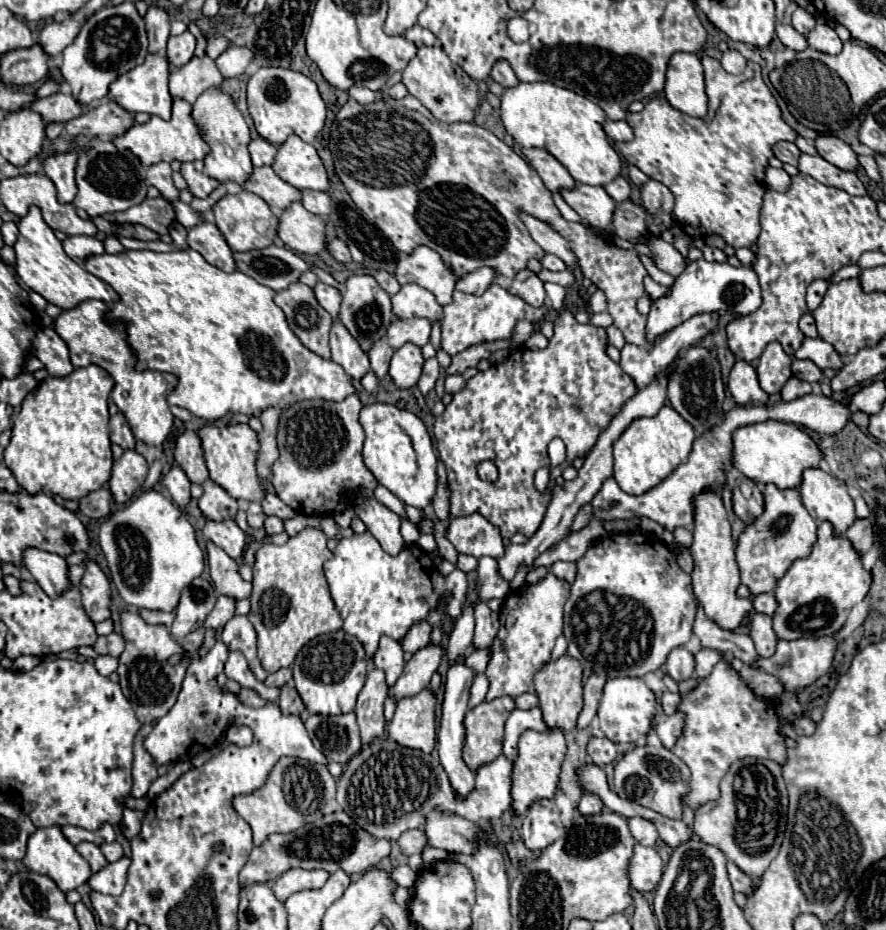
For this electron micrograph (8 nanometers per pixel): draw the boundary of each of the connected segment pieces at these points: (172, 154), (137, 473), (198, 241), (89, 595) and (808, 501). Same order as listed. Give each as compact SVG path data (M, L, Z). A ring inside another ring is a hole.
M174 99L172 103L172 117L166 121L162 117L150 117L150 121L142 123L142 125L132 125L126 133L118 135L112 139L112 143L116 147L120 147L122 151L128 149L132 155L136 155L140 159L140 163L144 167L156 165L160 161L172 163L172 161L192 161L192 159L204 159L208 153L208 145L204 143L204 139L198 133L198 127L190 115L192 105L184 99Z
M124 451L124 455L114 463L112 477L108 481L112 499L116 505L124 505L142 487L148 475L148 465L136 451Z
M204 221L192 229L188 229L188 245L192 249L196 249L210 265L232 273L234 267L234 257L232 257L232 249L228 247L224 235L220 233L220 229L210 223Z
M96 561L86 563L86 573L80 581L80 593L82 605L94 623L100 623L110 617L110 581Z
M808 467L804 473L802 473L802 483L800 483L800 495L802 495L802 503L804 507L808 509L808 513L814 517L814 519L822 519L822 521L830 521L834 525L834 531L836 533L844 533L856 519L856 513L854 513L854 501L852 497L848 495L848 489L846 489L846 483L826 471L822 471L820 467Z

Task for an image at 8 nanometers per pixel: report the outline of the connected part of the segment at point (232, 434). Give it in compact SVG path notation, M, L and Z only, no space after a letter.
M244 423L224 425L224 427L206 425L206 427L198 429L198 437L202 441L204 459L206 459L206 465L210 471L210 479L214 483L224 487L234 499L260 501L264 497L264 489L262 489L260 481L256 479L256 467L254 467L258 439L256 439L256 433L248 425L244 425Z

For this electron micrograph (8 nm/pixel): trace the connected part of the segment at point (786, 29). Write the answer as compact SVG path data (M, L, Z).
M778 23L778 25L776 25L776 35L778 35L778 39L780 39L786 47L790 47L790 49L794 49L794 51L804 51L804 49L808 47L806 37L800 35L792 25Z

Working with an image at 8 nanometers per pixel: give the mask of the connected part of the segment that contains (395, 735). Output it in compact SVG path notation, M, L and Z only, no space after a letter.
M424 687L414 697L402 697L388 723L388 737L396 743L424 753L436 745L436 695Z

